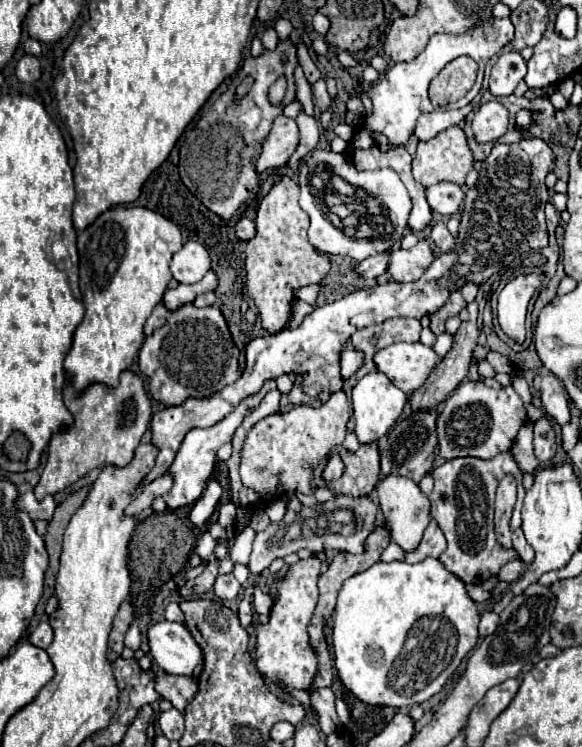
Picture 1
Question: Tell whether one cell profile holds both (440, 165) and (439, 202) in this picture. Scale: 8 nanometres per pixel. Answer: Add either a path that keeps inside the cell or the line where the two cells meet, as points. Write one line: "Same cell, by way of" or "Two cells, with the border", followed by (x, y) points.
Two cells, with the border (425, 187), (434, 185), (438, 182), (453, 182), (458, 184), (458, 186), (465, 188)

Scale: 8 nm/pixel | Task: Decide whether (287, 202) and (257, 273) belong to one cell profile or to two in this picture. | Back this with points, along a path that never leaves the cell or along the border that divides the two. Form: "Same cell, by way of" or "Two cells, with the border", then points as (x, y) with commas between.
Same cell, by way of (273, 238)

